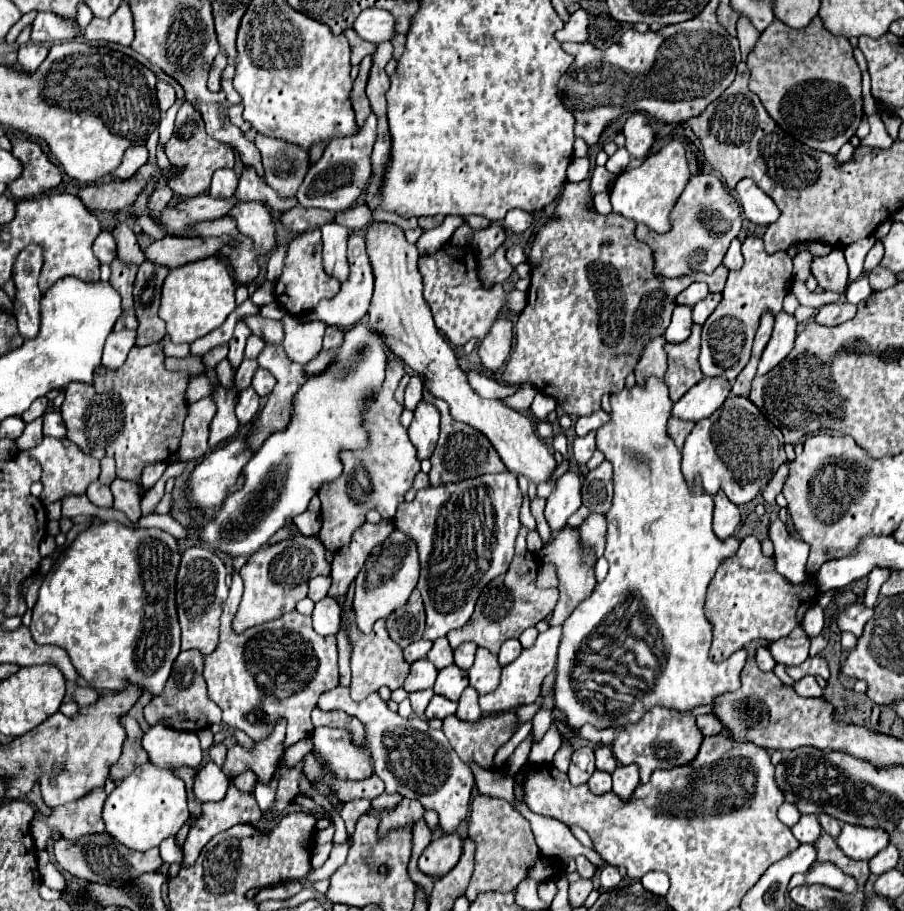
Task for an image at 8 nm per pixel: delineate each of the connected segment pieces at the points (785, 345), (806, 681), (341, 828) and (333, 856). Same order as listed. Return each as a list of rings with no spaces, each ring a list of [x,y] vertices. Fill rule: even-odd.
[[[784,311],[776,315],[776,325],[772,331],[772,337],[762,353],[762,359],[758,363],[758,373],[756,375],[766,375],[772,367],[776,367],[794,347],[796,339],[796,319]]]
[[[804,677],[800,679],[798,683],[794,683],[794,691],[800,695],[800,697],[820,697],[822,695],[822,687],[816,683],[814,677]]]
[[[333,809],[330,812],[331,818],[333,819],[335,825],[335,834],[333,837],[333,845],[343,844],[349,841],[348,833],[346,831],[345,823],[340,815]]]
[[[336,845],[328,857],[328,861],[318,867],[318,869],[312,869],[310,875],[308,875],[308,881],[310,883],[316,883],[320,879],[328,879],[344,861],[346,861],[346,853],[348,853],[348,845]]]

